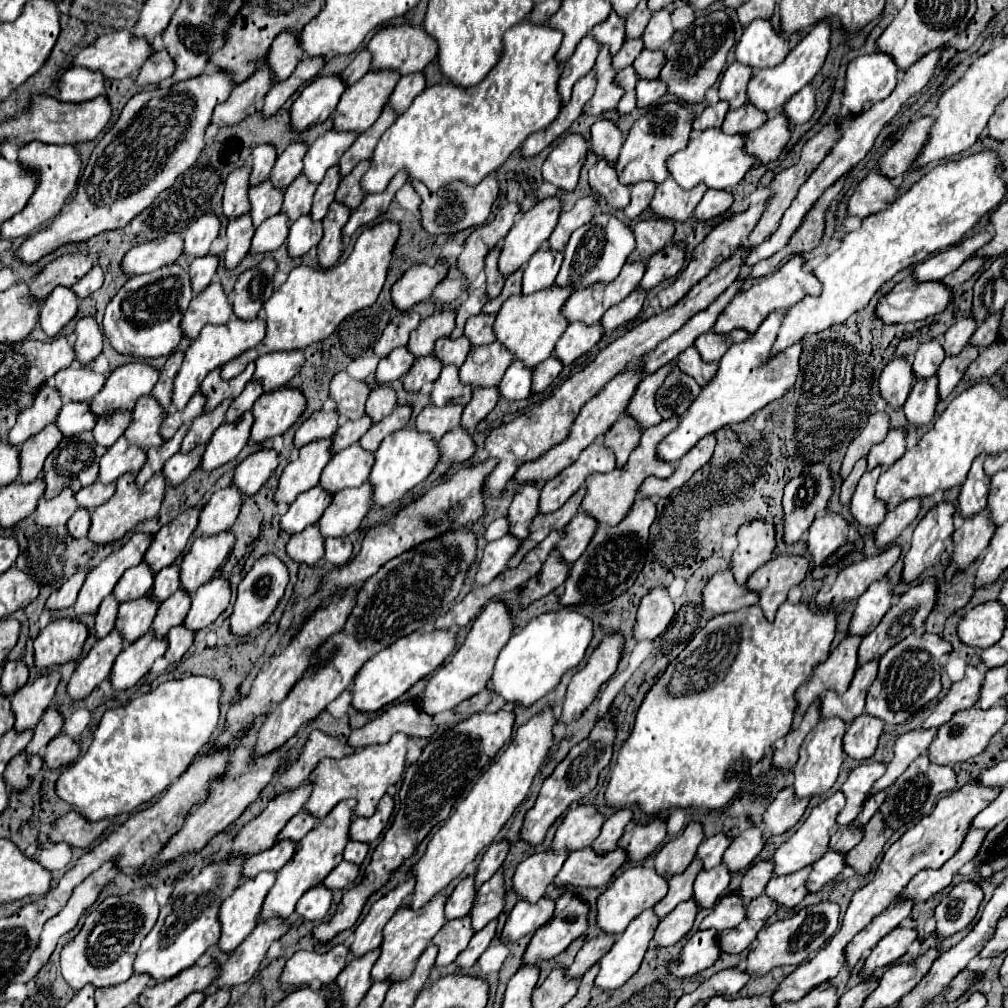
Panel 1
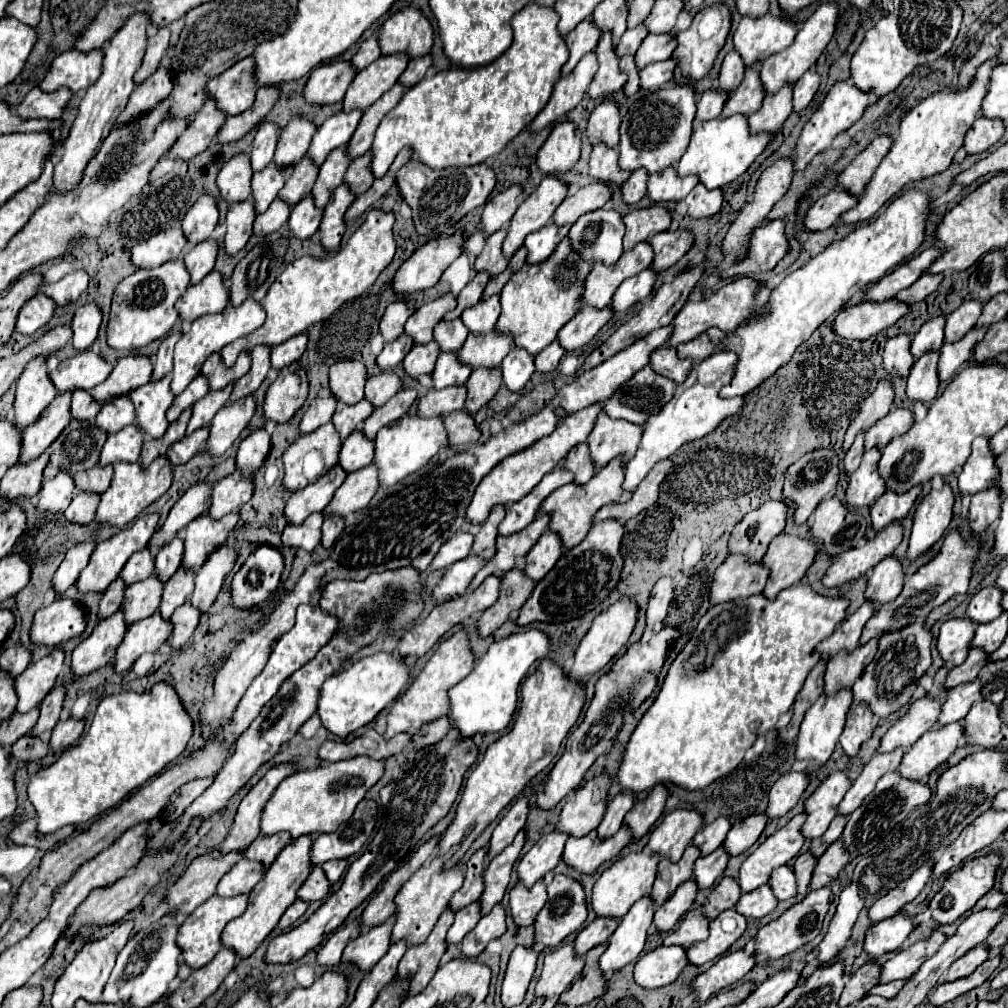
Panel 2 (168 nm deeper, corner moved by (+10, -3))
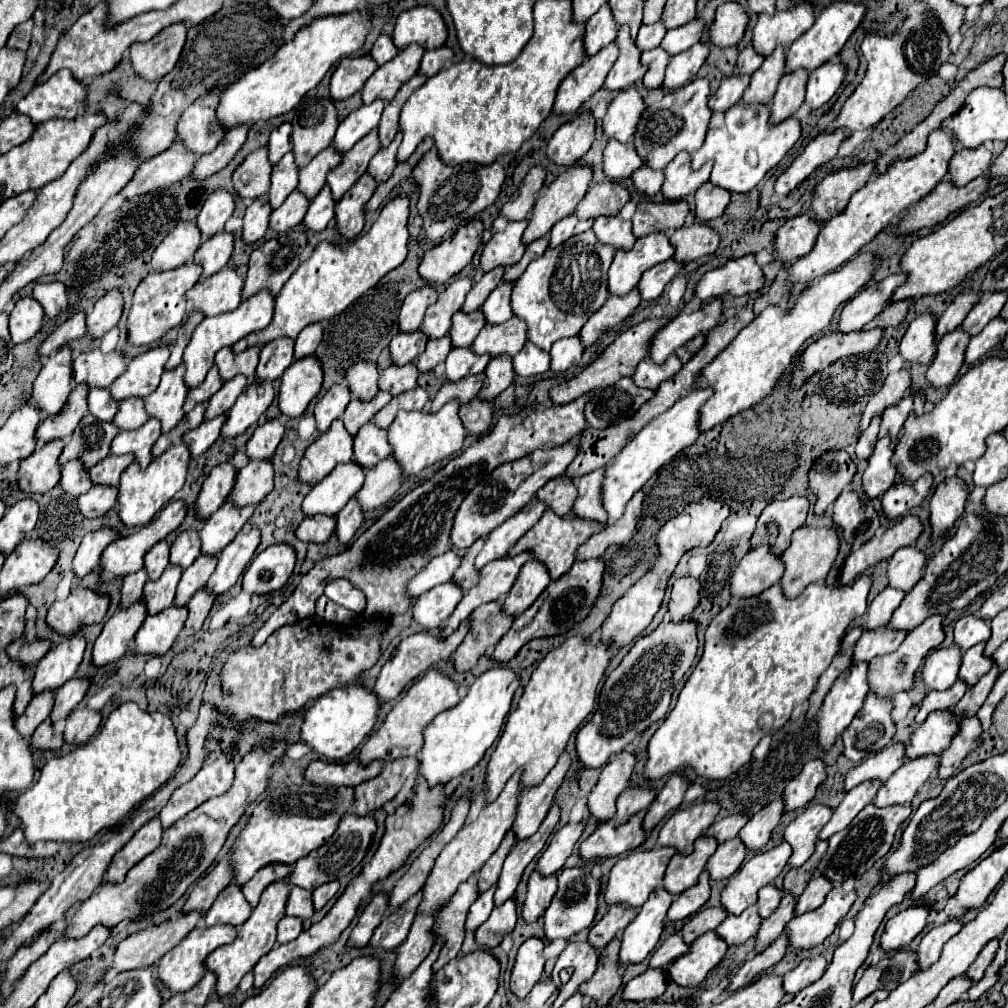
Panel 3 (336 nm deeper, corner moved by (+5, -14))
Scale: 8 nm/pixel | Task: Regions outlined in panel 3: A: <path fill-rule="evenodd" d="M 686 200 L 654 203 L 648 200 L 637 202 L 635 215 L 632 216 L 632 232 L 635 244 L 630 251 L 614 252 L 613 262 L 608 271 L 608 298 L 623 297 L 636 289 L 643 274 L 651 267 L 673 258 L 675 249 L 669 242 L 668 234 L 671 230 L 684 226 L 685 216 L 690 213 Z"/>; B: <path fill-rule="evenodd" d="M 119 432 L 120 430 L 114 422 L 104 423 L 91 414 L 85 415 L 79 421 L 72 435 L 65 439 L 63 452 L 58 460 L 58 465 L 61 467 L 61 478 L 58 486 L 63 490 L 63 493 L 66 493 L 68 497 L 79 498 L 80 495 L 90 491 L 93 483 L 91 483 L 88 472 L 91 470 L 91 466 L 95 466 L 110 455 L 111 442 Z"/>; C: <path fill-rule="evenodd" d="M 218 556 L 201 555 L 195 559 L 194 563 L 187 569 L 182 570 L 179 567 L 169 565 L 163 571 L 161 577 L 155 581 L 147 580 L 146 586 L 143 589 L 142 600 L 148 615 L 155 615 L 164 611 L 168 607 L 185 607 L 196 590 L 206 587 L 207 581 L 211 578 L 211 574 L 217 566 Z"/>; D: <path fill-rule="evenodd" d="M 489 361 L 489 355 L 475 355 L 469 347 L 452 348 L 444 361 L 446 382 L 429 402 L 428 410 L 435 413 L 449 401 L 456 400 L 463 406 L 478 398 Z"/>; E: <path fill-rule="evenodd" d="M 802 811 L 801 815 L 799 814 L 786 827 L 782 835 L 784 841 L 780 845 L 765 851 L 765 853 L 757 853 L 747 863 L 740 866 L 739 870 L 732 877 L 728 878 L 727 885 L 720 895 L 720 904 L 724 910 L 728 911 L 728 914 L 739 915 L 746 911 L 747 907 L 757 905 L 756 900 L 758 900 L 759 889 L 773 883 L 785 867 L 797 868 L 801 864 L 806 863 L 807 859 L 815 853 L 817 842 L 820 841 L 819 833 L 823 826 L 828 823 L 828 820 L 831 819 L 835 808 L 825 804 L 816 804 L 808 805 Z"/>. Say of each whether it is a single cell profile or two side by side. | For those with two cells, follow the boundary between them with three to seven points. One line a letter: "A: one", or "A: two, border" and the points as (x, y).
A: two, border (667, 234), (665, 232), (651, 232), (635, 240)
B: two, border (61, 467), (69, 459), (76, 459), (87, 472)
C: two, border (182, 570), (176, 585), (172, 601), (173, 605)
D: two, border (483, 373), (479, 372), (467, 375), (454, 382), (446, 382)
E: two, border (784, 841), (791, 847), (791, 853), (787, 859), (788, 865)

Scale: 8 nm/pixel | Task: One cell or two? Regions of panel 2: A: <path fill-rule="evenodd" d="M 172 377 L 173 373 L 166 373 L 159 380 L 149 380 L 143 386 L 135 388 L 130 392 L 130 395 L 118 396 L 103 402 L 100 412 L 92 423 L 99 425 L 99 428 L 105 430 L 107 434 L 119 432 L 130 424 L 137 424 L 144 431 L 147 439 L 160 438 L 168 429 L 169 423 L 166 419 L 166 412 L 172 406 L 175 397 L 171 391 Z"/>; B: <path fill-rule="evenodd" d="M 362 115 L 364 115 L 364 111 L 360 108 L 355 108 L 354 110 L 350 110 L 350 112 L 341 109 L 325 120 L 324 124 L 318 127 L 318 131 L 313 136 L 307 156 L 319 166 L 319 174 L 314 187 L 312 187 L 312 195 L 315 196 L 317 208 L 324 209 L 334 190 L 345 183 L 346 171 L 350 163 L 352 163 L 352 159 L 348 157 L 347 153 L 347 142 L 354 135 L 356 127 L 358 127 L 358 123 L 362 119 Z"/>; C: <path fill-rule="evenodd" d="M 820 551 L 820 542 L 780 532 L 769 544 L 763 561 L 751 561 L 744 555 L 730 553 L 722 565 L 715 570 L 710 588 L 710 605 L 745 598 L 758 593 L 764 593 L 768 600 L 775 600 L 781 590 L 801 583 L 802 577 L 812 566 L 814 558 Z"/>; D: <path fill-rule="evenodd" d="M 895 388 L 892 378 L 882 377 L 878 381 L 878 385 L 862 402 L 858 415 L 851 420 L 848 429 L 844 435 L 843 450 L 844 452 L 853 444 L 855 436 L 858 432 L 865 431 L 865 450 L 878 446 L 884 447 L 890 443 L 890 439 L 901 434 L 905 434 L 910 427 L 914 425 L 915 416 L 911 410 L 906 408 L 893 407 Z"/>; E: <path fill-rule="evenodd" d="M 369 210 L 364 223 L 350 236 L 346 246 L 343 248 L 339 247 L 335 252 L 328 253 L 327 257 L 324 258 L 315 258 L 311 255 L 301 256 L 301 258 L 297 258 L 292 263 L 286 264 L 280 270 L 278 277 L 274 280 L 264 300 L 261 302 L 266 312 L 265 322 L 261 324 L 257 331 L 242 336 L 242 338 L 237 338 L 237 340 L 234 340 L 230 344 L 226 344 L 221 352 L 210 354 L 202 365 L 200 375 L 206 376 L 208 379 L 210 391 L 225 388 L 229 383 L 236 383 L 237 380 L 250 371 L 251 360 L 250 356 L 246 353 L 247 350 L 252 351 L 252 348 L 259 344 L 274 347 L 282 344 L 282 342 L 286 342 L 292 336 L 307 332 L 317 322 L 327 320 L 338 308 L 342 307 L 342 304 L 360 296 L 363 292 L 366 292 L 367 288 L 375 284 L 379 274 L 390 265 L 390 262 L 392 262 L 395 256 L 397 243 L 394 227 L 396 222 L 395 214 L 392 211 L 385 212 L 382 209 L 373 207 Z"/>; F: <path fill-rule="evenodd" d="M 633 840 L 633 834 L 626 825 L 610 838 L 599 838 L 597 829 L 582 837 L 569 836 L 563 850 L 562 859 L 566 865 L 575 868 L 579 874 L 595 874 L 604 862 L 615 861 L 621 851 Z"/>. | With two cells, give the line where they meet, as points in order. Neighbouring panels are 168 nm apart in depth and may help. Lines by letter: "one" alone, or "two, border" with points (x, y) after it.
A: two, border (129, 395), (134, 406), (136, 423)
B: two, border (347, 143), (341, 143), (335, 148), (320, 166)
C: two, border (763, 561), (770, 569), (763, 592)
D: two, border (893, 407), (879, 419), (865, 431)
E: two, border (245, 351), (243, 350), (233, 363), (228, 366), (222, 361), (220, 352)
F: one

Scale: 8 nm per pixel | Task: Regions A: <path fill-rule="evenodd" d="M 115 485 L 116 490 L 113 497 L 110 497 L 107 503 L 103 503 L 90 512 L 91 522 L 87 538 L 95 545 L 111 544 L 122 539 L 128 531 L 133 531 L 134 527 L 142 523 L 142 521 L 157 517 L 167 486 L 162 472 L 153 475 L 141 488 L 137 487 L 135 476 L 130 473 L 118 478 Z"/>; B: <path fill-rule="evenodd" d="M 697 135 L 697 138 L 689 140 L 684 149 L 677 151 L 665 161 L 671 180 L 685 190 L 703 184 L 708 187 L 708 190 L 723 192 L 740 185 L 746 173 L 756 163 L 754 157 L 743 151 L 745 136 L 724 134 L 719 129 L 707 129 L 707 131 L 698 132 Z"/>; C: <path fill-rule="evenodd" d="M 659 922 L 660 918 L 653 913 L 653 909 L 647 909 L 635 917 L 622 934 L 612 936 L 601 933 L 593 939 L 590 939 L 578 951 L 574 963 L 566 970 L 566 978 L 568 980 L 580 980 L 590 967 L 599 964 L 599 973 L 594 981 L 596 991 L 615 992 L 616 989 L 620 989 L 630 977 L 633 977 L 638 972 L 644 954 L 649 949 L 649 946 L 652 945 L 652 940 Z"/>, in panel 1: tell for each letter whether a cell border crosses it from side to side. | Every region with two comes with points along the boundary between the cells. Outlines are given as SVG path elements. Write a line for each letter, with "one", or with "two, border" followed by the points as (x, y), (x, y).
A: one
B: one
C: two, border (615, 936), (611, 946), (599, 959), (599, 963)

